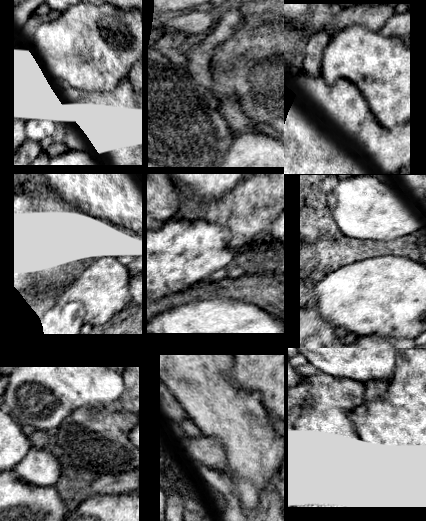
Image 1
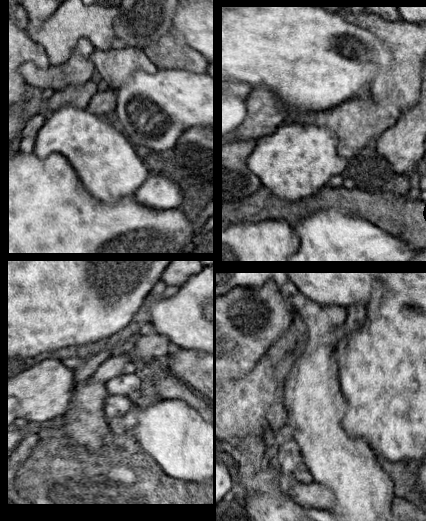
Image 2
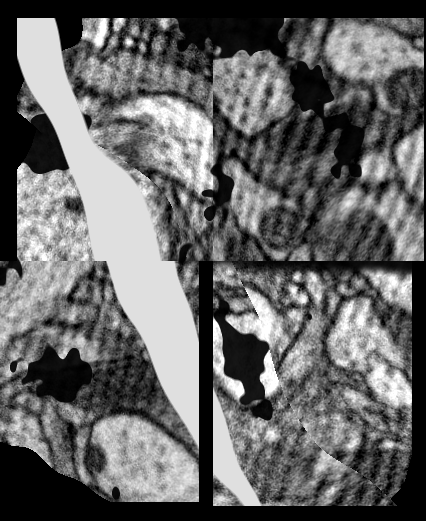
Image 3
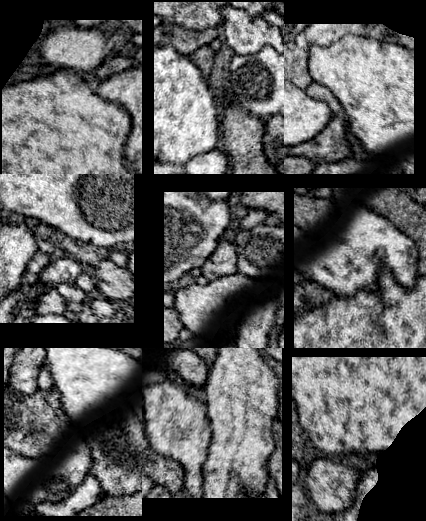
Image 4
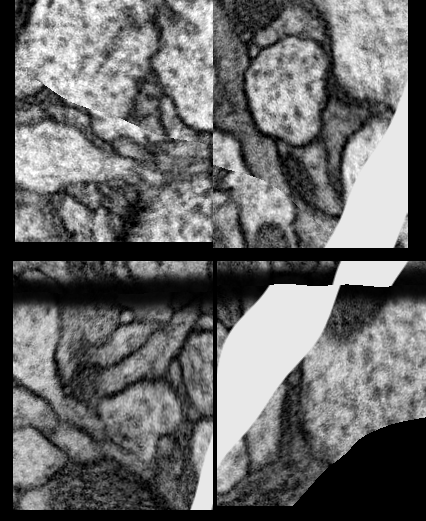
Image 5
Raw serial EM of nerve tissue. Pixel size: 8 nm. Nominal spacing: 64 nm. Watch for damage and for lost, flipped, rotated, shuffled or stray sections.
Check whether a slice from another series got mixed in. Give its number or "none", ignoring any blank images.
none

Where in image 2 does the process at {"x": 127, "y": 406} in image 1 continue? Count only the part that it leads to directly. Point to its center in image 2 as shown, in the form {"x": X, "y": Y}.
{"x": 266, "y": 116}

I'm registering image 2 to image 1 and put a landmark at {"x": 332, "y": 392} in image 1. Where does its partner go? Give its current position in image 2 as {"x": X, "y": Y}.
{"x": 319, "y": 326}

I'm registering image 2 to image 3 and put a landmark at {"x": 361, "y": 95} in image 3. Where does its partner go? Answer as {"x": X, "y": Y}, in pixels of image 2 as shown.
{"x": 189, "y": 138}

